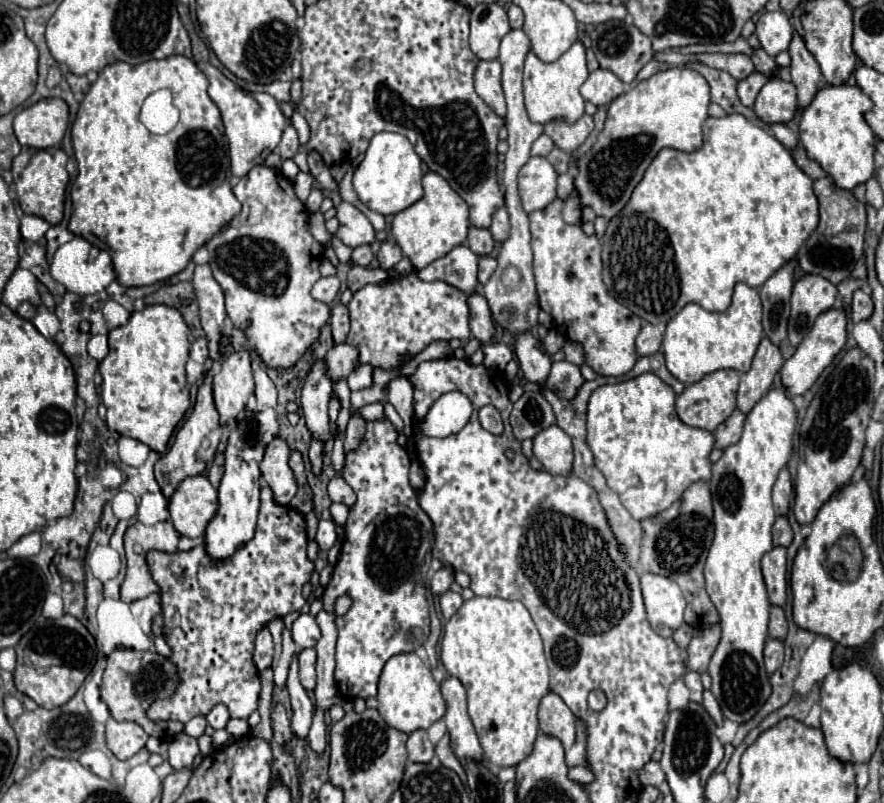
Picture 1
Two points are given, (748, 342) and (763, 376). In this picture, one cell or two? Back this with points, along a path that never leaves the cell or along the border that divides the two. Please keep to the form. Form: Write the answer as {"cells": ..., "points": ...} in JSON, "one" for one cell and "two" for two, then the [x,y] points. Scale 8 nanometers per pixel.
{"cells":"two","points":[[741,374],[747,373],[751,369],[753,357],[755,357],[759,343],[764,336]]}

